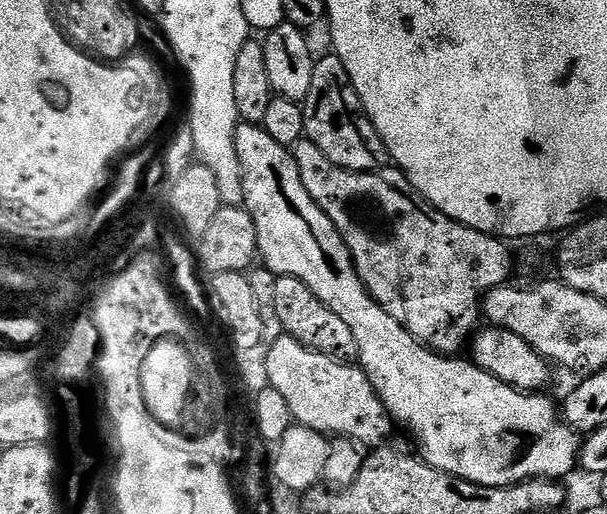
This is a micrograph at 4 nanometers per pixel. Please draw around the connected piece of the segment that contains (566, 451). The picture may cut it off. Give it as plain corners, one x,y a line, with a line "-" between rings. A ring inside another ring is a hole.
241,123
235,135
235,151
239,155
243,179
243,205
253,216
260,260
265,260
266,267
273,275
294,277
302,281
328,309
343,319
343,323
347,323
347,327
351,327
351,335
355,335
357,344
355,357
359,368
373,384
377,398
385,405
386,413
400,428
402,425
413,436
420,460
441,473
450,473
483,487
500,489
524,481
565,479
572,469
578,468
578,438
559,416
558,406
553,406
551,398
541,397
545,395
537,391
513,389
474,365
472,360
460,361
460,356
434,353
426,349
398,321
391,319
387,311
379,307
359,279
341,232
314,203
311,195
307,195
299,179
299,167
286,146
275,143
275,139
271,139
271,135
267,135
261,125

